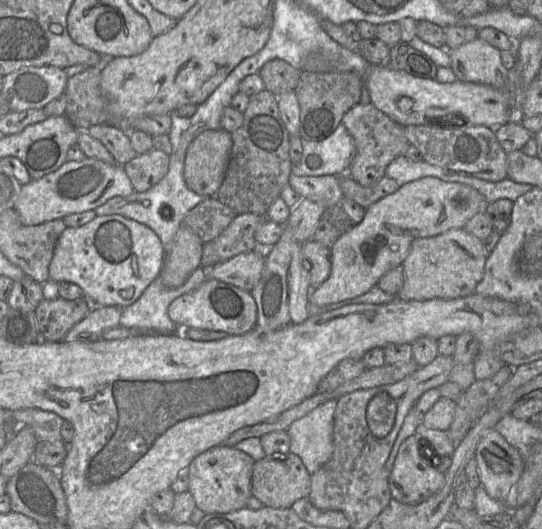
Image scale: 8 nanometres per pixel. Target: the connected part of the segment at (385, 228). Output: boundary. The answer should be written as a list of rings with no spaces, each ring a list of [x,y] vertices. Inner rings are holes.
[[[423,177],[400,186],[395,193],[366,208],[363,220],[338,237],[330,248],[330,275],[319,287],[312,289],[310,286],[310,304],[324,306],[365,294],[377,285],[383,275],[402,265],[414,240],[464,228],[474,215],[484,212],[487,204],[484,197],[472,187],[461,183],[445,182],[435,177]]]

